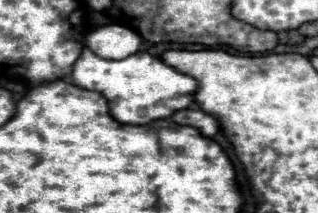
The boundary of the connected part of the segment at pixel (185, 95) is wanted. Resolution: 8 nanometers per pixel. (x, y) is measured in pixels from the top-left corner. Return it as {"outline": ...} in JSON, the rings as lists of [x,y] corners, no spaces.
{"outline":[[[86,46],[74,64],[72,82],[86,90],[104,94],[112,118],[122,124],[150,124],[158,118],[170,118],[174,112],[190,108],[194,94],[198,92],[198,82],[192,76],[174,70],[162,62],[162,58],[152,56],[146,50],[138,50],[124,60],[104,60]]]}

